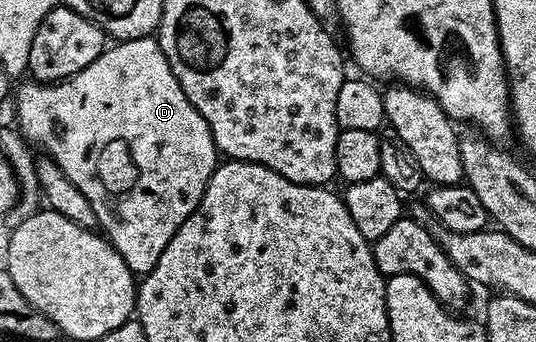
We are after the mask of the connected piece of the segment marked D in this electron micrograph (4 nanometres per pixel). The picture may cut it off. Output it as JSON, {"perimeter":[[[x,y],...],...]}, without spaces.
{"perimeter":[[[153,36],[122,40],[106,47],[102,56],[95,58],[95,62],[91,62],[91,66],[79,70],[79,74],[61,80],[58,84],[44,85],[29,82],[29,85],[22,90],[21,101],[17,104],[17,120],[16,123],[29,144],[33,146],[42,144],[43,147],[49,148],[48,155],[61,167],[63,174],[71,178],[71,182],[75,182],[79,194],[83,194],[83,198],[91,202],[91,210],[95,210],[95,218],[100,231],[107,237],[113,249],[121,255],[123,262],[127,262],[127,266],[134,274],[150,272],[155,262],[159,262],[159,254],[167,250],[167,242],[175,238],[175,230],[179,230],[179,226],[183,226],[183,222],[187,222],[187,218],[199,206],[203,198],[203,190],[219,163],[217,143],[213,141],[213,135],[203,114],[199,114],[199,110],[191,106],[187,94],[183,94],[183,86],[179,86],[160,44]]]}

